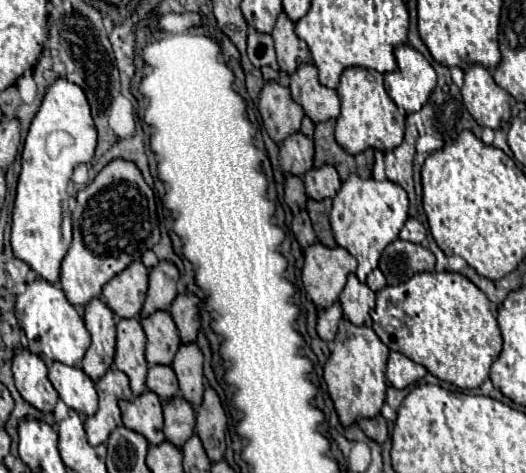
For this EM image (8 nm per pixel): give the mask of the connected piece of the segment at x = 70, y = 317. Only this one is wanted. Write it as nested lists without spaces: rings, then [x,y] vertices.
[[[36,279],[22,295],[16,297],[16,319],[28,337],[28,349],[44,359],[76,367],[90,347],[90,335],[76,307],[68,303],[62,289],[44,279]]]

